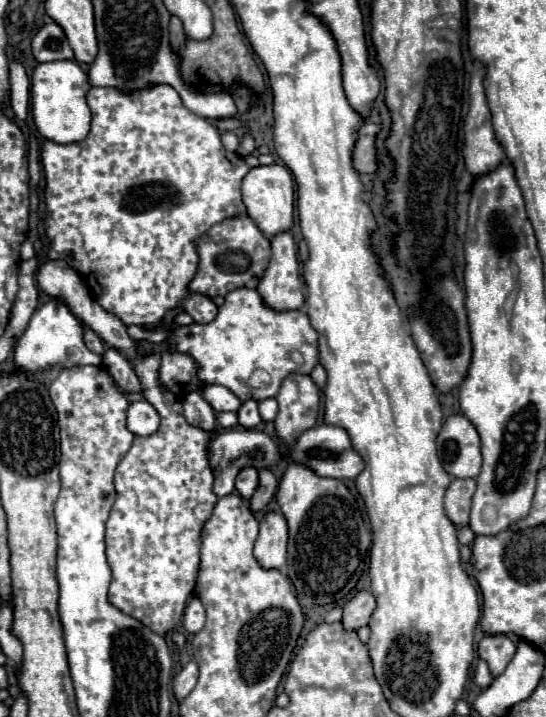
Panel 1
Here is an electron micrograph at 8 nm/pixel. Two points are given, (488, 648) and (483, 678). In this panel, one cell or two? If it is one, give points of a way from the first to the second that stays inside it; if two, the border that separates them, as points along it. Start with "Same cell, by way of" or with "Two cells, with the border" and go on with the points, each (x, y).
Two cells, with the border (480, 659), (488, 664), (489, 670), (491, 671), (491, 674), (494, 677)

